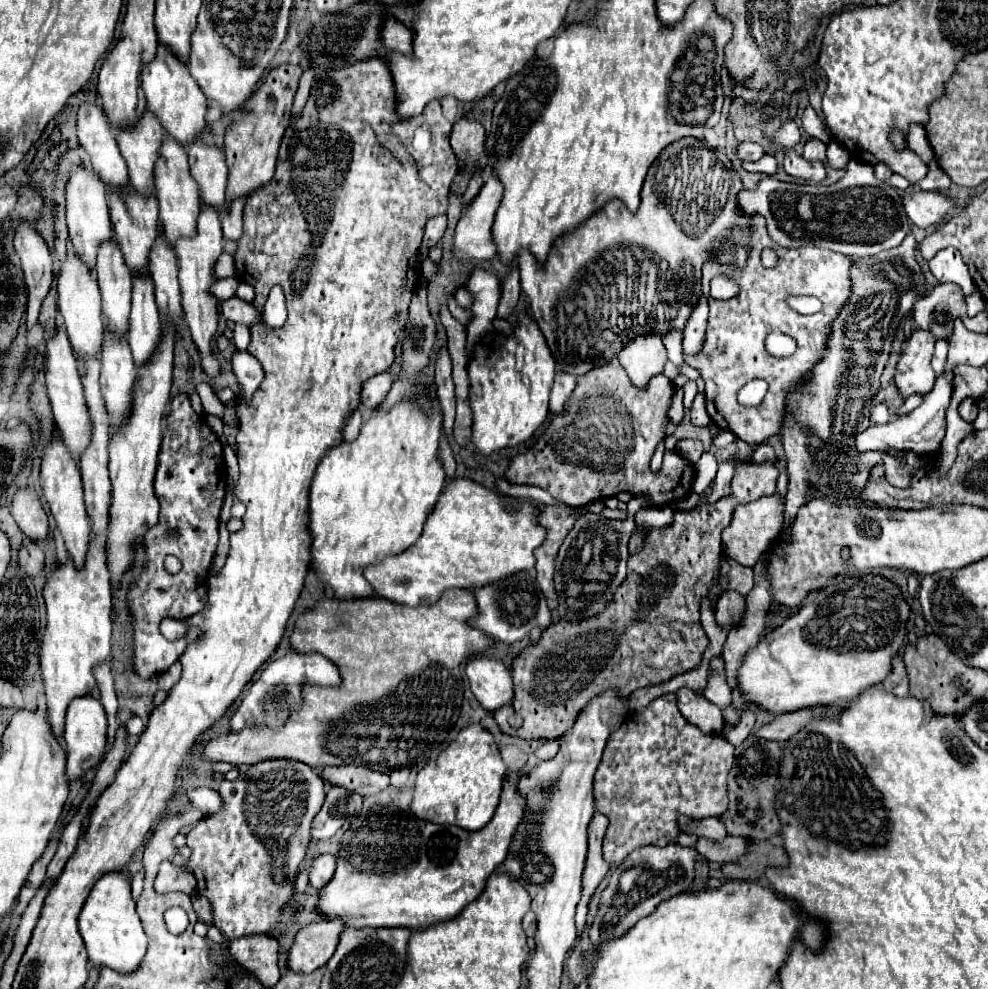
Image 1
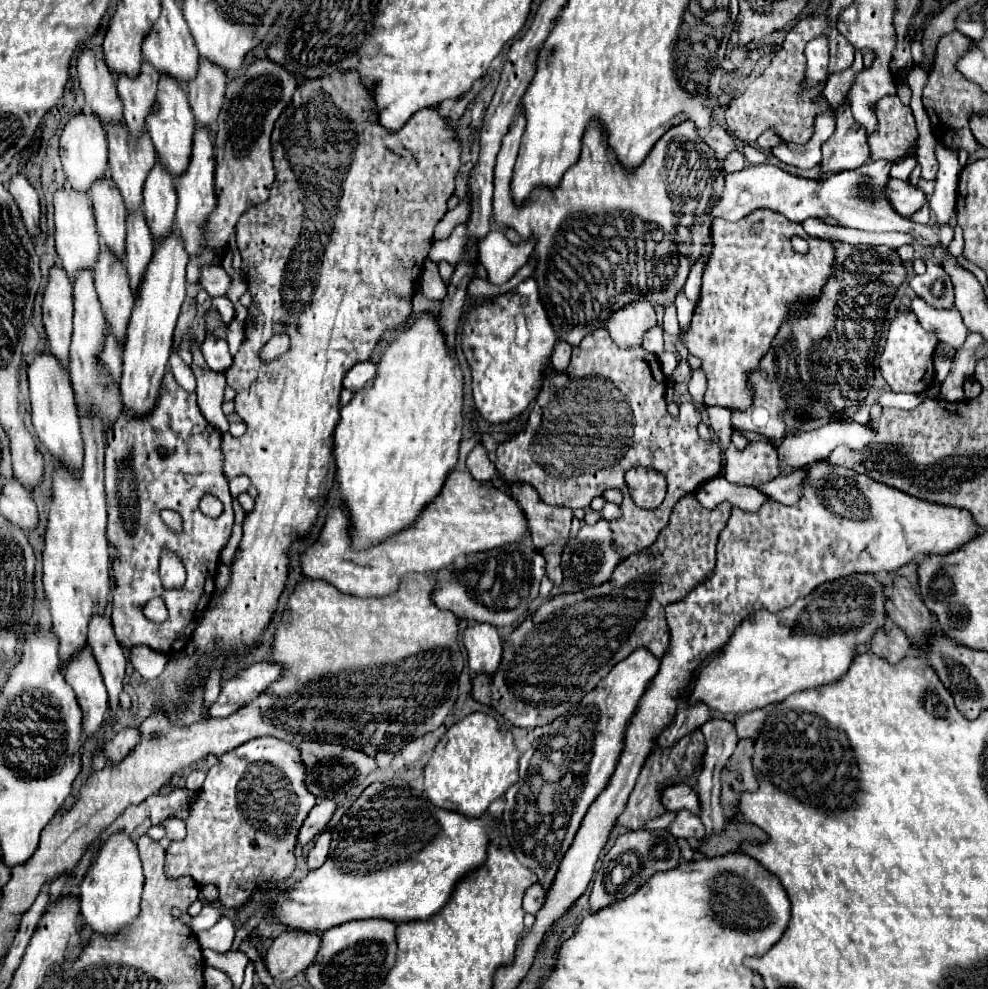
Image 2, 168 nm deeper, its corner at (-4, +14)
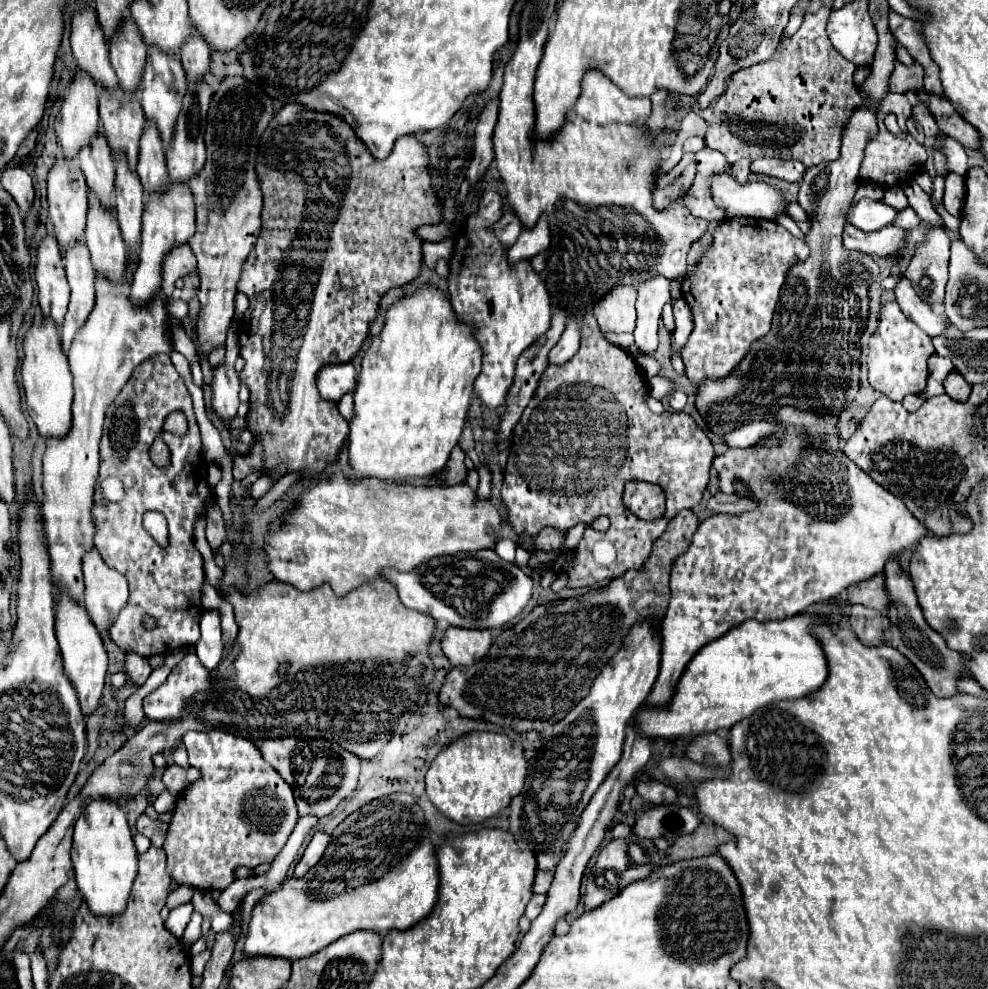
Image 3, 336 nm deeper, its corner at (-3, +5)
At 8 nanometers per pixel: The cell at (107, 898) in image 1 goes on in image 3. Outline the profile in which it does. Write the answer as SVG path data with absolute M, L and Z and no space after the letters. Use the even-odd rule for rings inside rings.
M93 801L91 805L87 805L85 813L75 823L71 859L77 887L93 915L115 917L127 909L127 901L139 867L137 857L139 853L127 825L125 809L109 801Z

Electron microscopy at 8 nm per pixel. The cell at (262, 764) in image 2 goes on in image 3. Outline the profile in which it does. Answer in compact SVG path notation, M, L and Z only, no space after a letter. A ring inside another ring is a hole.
M213 729L213 731L189 731L183 735L183 743L187 747L187 753L189 753L189 763L191 767L197 767L201 769L203 773L203 779L193 783L191 787L187 787L179 799L177 799L177 807L175 807L175 813L173 813L173 819L169 823L169 835L165 839L165 853L167 853L167 873L169 877L175 881L175 885L187 885L187 887L193 887L193 889L201 889L201 891L223 891L227 885L231 885L235 881L235 869L239 867L247 867L247 869L257 869L259 865L267 865L273 861L273 857L281 851L281 847L285 845L287 837L291 835L295 823L299 821L299 813L297 813L297 805L295 805L295 797L293 797L293 789L291 785L281 779L281 775L263 759L259 747L251 741L251 739L243 739L243 737L237 737L233 733L225 733L225 731L219 731L219 729Z

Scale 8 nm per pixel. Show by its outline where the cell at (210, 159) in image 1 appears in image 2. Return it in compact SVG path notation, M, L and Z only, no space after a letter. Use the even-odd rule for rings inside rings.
M200 58L198 74L188 82L188 100L192 112L200 124L214 128L214 120L218 118L222 96L226 88L226 74L220 66L210 60Z

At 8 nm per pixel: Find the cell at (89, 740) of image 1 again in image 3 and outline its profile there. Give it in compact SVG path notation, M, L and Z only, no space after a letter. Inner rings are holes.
M67 595L59 597L57 611L55 611L55 633L63 655L63 671L69 677L73 689L77 691L79 705L85 717L95 715L95 711L101 705L103 689L105 689L105 673L107 673L107 651L103 647L103 641L93 627L91 619L85 613L85 607L71 601Z

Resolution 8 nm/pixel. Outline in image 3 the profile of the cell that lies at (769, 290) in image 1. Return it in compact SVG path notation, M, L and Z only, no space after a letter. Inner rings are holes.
M735 217L725 221L713 233L713 245L699 263L697 271L687 275L683 281L681 293L693 311L693 333L681 351L681 359L687 369L689 381L699 387L701 383L721 381L725 379L749 353L749 345L761 337L765 337L771 329L771 319L779 301L779 291L785 285L785 277L789 269L799 261L809 257L809 247L805 241L795 239L785 227L775 221L765 219L749 219L749 217Z

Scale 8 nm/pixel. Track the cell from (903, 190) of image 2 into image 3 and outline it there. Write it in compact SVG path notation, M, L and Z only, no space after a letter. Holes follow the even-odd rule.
M859 199L847 213L847 221L863 231L877 231L885 225L891 225L899 211L885 201Z

